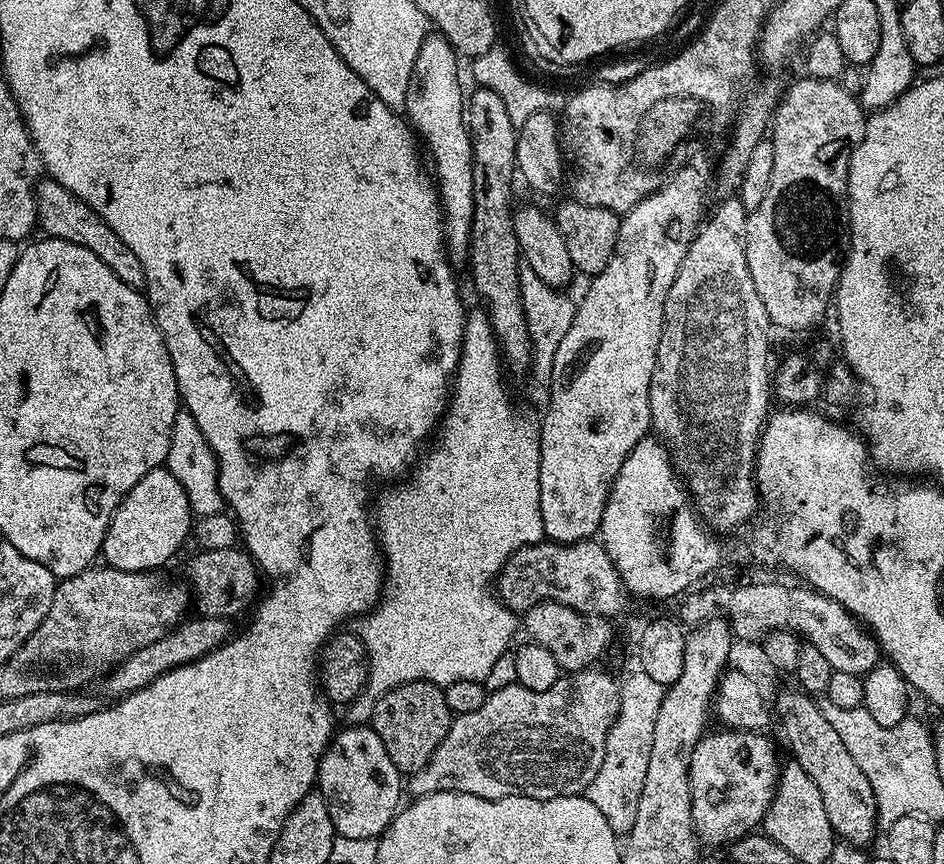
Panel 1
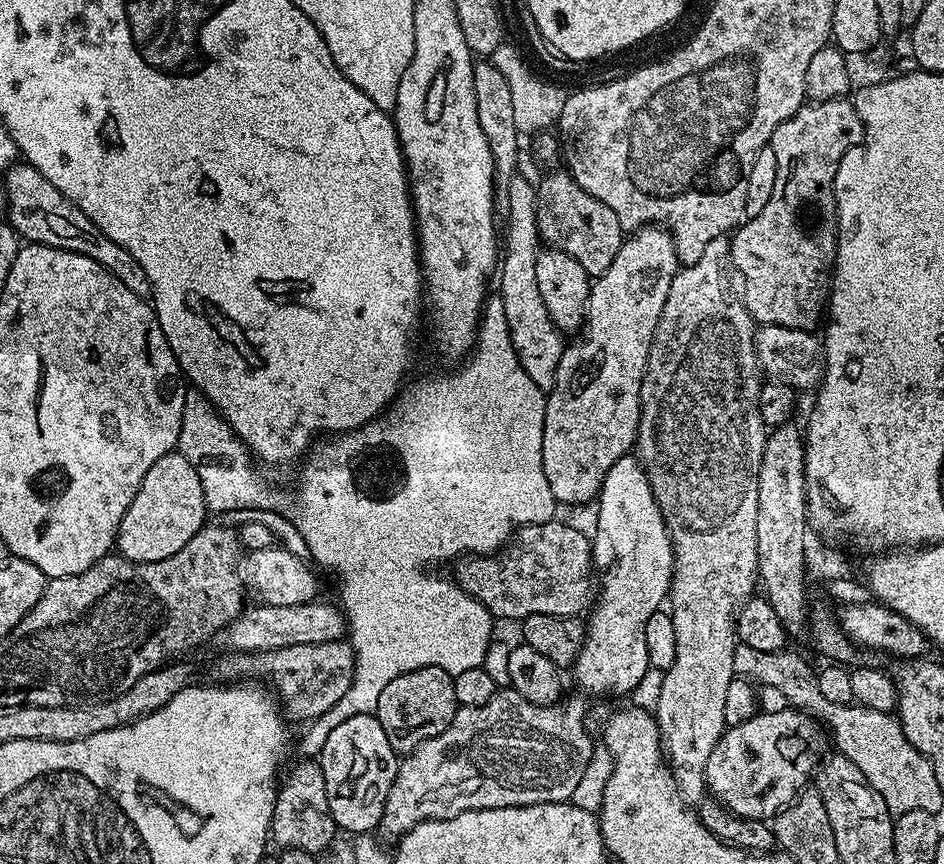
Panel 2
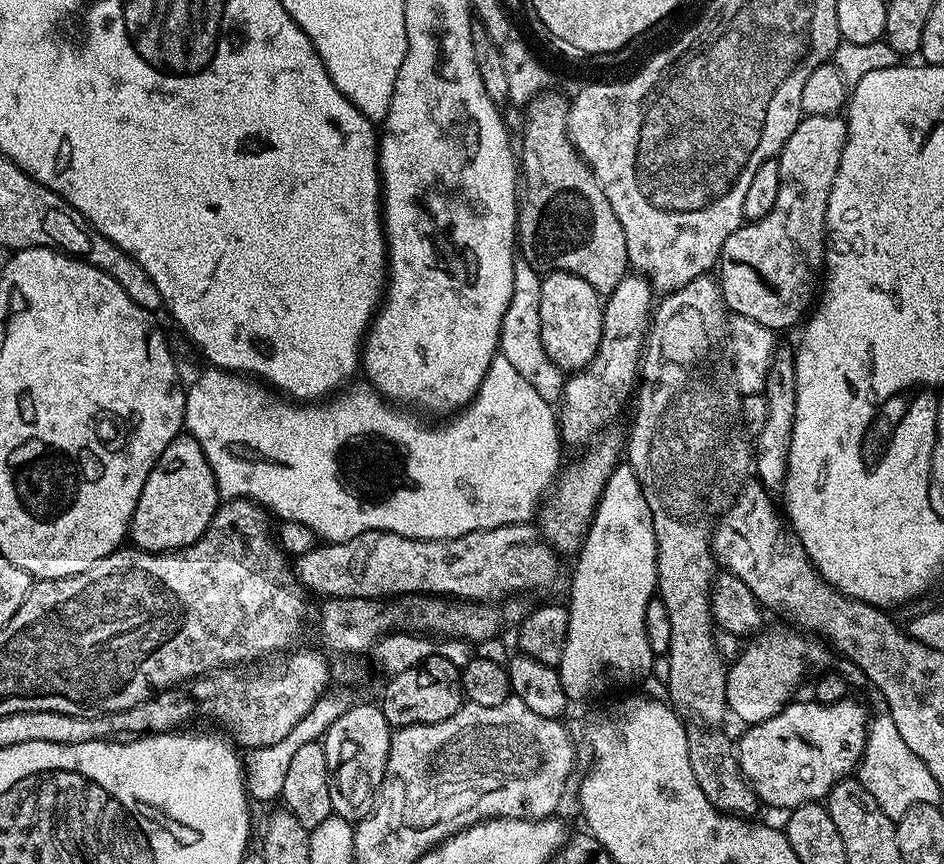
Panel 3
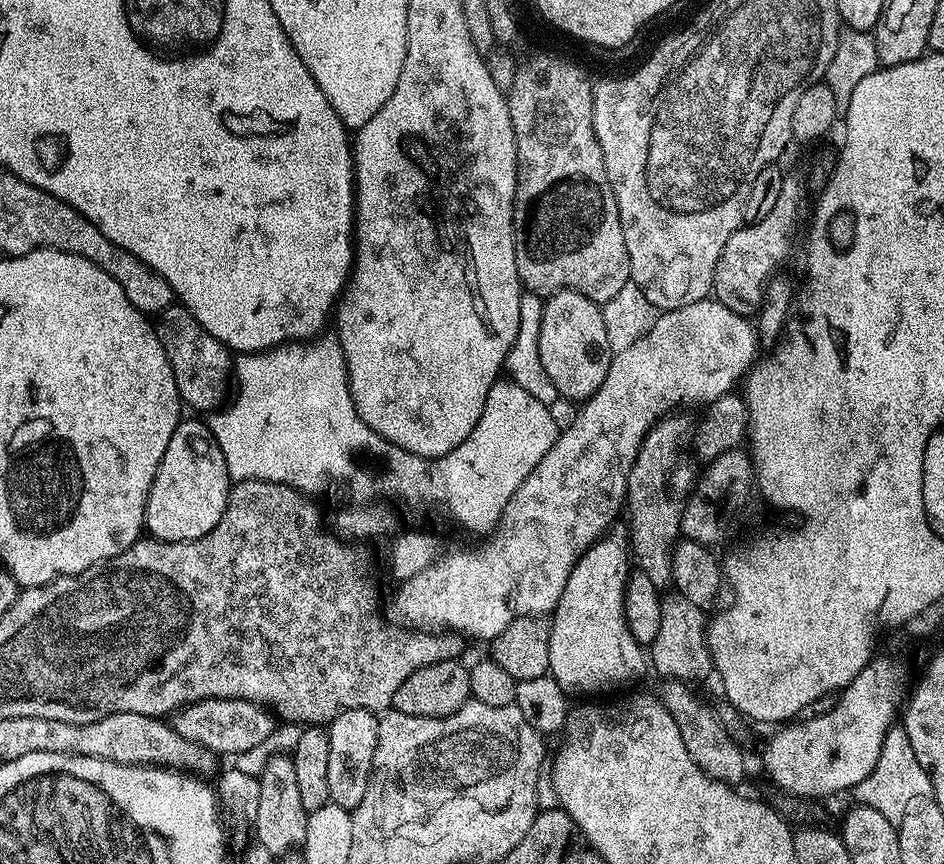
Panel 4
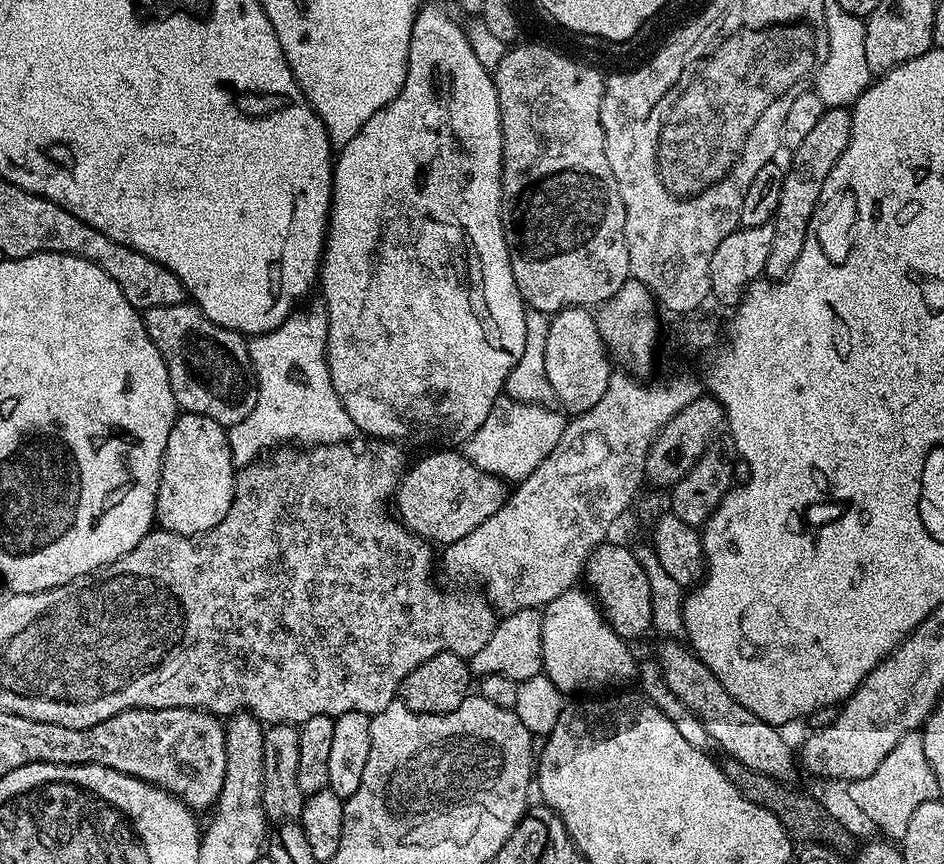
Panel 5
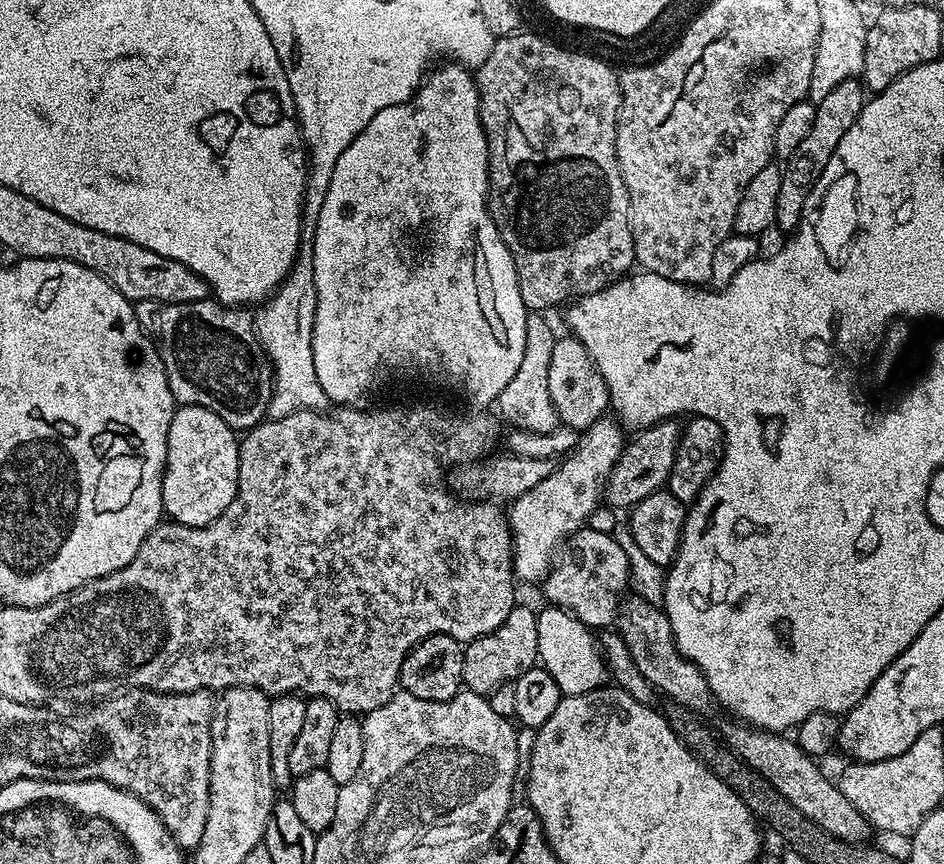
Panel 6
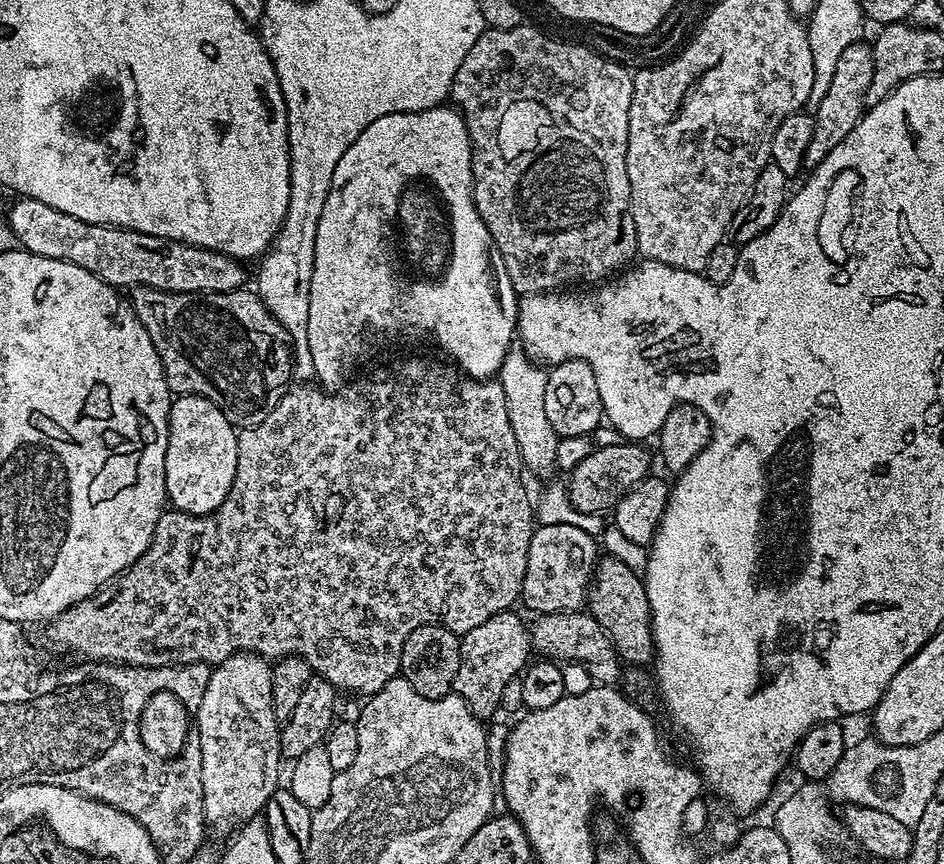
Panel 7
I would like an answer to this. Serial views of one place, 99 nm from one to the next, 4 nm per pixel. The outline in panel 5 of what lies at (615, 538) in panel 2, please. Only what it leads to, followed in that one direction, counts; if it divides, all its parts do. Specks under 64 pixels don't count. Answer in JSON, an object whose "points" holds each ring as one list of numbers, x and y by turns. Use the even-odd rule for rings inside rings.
{"points":[[573,586,558,594,554,602,542,609,543,675,548,676,550,682,554,682,554,686,565,694,600,694,603,688,619,689,616,688,619,684,637,675,637,657,632,657,629,641,608,625,595,599,587,591,579,592,578,589]]}

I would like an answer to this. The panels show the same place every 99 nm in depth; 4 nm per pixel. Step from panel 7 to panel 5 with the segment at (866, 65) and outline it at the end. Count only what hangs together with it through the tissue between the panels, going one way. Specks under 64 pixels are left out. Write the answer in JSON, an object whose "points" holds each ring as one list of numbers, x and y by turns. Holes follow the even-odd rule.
{"points":[[825,108,814,130,810,130,802,146,794,150,796,161,787,165,782,182,782,198,778,198,778,210,772,221,774,242,770,242,770,258,766,258,763,270,767,279,773,282,784,280,794,262,798,262,798,254,802,254,802,246,806,246,806,230,810,226,810,218,814,218,818,198,825,195,830,170,834,170,838,158,842,158,851,133,852,113,848,108]]}

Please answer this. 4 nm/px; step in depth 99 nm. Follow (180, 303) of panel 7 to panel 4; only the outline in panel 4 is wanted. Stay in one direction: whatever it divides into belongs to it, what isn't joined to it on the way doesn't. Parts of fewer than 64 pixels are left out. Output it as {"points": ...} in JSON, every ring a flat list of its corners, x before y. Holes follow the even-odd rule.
{"points":[[173,306,159,313,154,327,156,337,162,342,162,350,166,350,170,370,174,370,181,401,187,407,189,404,200,412,205,411,204,413,219,409,222,404,220,399,230,392,230,377,234,372,233,353,182,306]]}

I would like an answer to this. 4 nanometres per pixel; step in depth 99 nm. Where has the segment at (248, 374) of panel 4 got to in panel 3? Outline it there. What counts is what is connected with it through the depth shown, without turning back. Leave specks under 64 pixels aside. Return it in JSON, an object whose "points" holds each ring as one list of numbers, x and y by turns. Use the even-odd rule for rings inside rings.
{"points":[[522,258,517,259,514,266,514,294,510,294,510,306,506,306,506,314,502,318,499,354,490,362,490,370,486,370,486,378,482,378,482,386,471,404,459,414,453,415,449,419,452,421,445,428,431,428,430,425,423,424,418,417,411,416,416,414,403,407,393,406,382,399,375,388,364,384,349,387,344,390,349,392,341,391,327,402,293,402,247,375,226,372,211,366,205,367,205,372,192,385,187,385,184,393,184,428,187,435,193,436,198,446,202,446,224,500,252,500,273,517,280,516,281,521,292,521,308,527,321,541,330,544,341,544,367,532,393,532,415,540,449,540,462,534,497,528,503,524,523,524,537,515,546,493,553,487,562,468,560,426,553,406,559,405,563,397,566,374,558,366,554,366,554,362,550,362,550,354,546,354,542,346,542,318,538,315,541,299,541,273,537,272,534,266,530,266,530,262]]}

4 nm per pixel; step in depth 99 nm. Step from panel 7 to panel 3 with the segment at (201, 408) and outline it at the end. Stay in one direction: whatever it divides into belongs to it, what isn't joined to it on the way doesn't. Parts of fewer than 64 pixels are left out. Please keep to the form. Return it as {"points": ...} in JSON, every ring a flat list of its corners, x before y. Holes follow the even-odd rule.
{"points":[[187,434,175,436,170,446,166,446,166,450,162,450,162,454,154,462,146,478,146,486,142,486,138,506,134,506,132,515,131,543,144,552,175,552,178,548,190,546,195,540,203,538,204,531,210,526,221,503,222,497,202,446,198,446,193,436]]}

